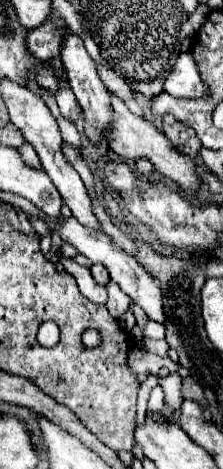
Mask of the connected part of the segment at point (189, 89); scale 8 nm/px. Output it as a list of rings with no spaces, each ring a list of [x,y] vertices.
[[[190,52],[178,56],[172,72],[164,80],[164,90],[174,98],[202,98],[206,96],[206,86],[200,80],[196,62]]]

